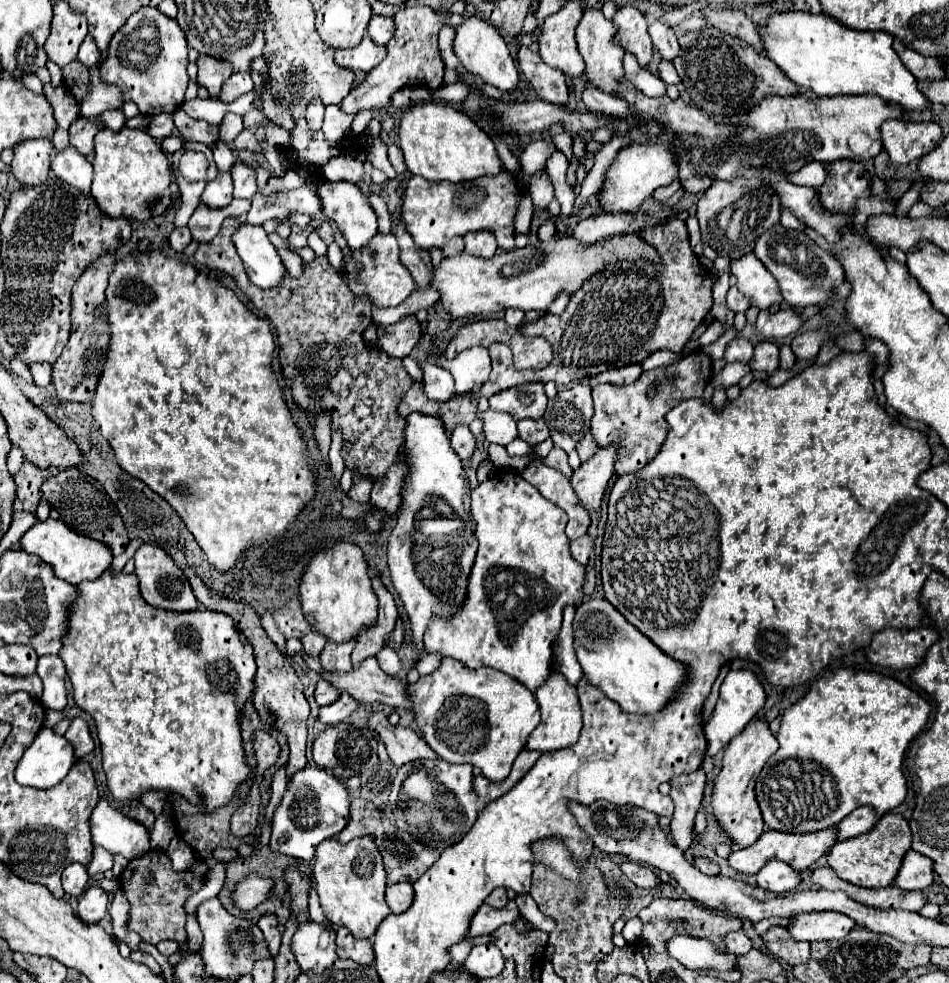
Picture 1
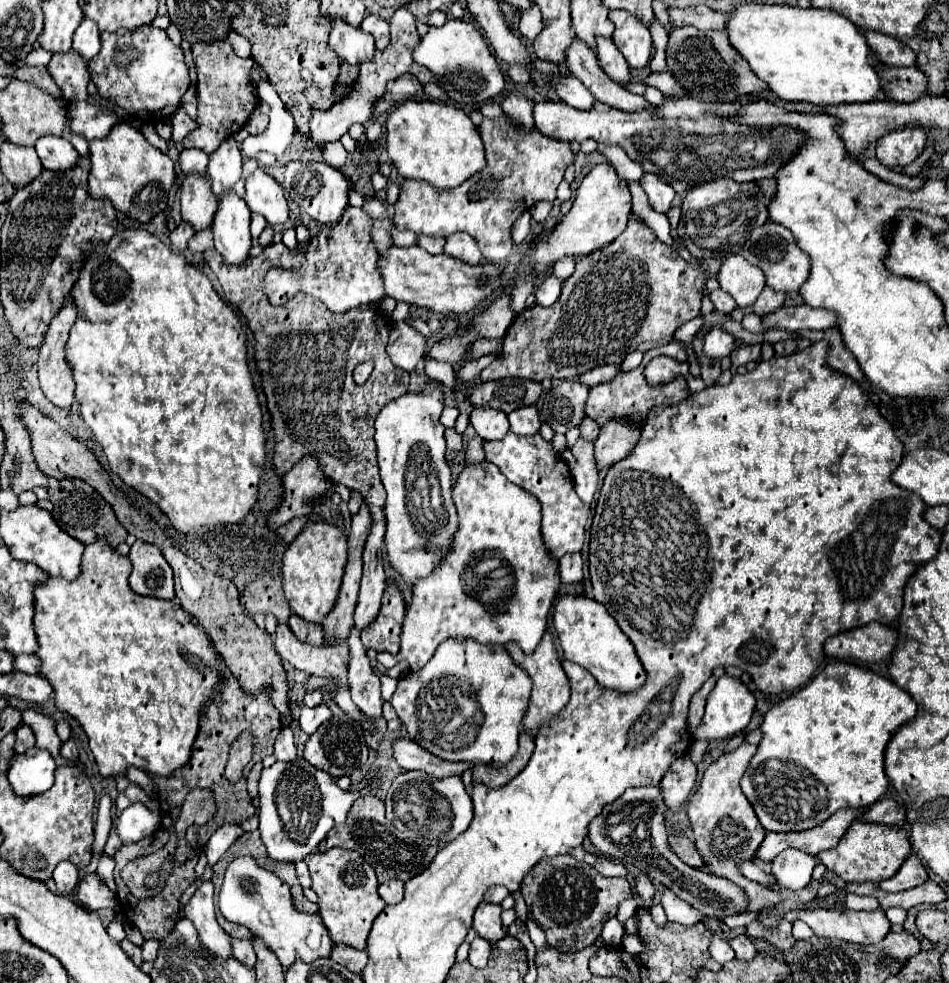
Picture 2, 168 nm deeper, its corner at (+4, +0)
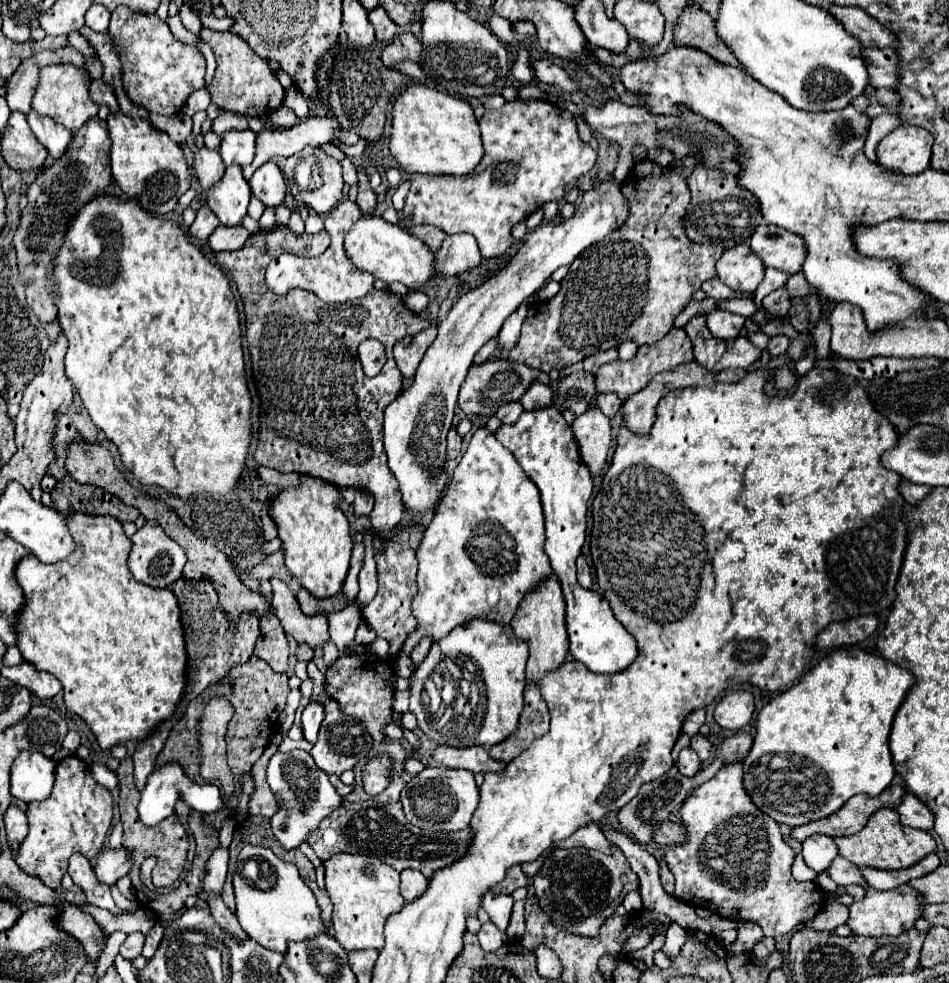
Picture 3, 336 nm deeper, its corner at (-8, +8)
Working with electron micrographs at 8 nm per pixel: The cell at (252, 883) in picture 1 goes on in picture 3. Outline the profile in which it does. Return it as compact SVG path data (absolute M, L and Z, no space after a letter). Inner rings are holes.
M244 846L238 854L236 868L234 868L234 894L236 894L236 918L244 932L262 944L268 950L284 954L288 948L288 940L306 940L316 936L318 932L328 932L328 928L320 920L320 908L312 890L304 884L298 874L298 868L290 862L280 860L272 850L262 846ZM248 858L266 860L272 866L274 882L270 886L260 888L252 880L242 876L244 864Z

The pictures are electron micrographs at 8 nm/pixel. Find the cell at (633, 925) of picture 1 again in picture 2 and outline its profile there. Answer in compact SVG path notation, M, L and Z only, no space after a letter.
M624 934L624 938L622 938L622 946L626 946L628 952L630 952L632 956L638 956L638 954L642 952L640 938L638 938L636 934Z

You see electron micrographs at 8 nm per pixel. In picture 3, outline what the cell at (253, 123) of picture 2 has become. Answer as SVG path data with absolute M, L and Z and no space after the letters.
M280 106L278 110L274 110L270 114L270 124L274 124L274 126L294 126L296 124L296 114L290 108Z

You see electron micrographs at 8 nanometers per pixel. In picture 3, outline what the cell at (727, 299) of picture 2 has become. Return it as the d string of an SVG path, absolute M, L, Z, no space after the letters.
M710 278L702 282L702 290L706 292L708 298L714 298L714 300L728 300L732 296L732 290L726 284L722 284L718 278Z

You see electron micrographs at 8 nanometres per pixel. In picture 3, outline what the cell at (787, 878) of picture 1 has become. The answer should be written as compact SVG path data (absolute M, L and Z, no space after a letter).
M814 834L808 840L804 840L802 856L804 856L804 862L812 870L824 872L830 866L830 862L838 856L838 846L834 844L834 840L830 836Z

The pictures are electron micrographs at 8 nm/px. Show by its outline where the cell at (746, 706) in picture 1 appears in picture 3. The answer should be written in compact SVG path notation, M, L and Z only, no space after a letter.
M734 690L718 702L714 710L714 720L720 724L724 730L740 730L750 724L754 714L754 696L744 690Z

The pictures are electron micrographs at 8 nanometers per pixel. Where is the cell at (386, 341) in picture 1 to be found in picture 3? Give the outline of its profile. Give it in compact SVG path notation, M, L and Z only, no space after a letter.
M432 324L430 328L426 328L424 332L418 332L416 336L406 336L404 340L400 340L394 346L394 360L398 364L398 370L402 372L404 378L412 378L426 348L434 342L438 328L436 324Z

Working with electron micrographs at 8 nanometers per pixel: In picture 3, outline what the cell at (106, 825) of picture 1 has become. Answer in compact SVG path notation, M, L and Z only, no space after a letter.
M170 762L170 764L162 764L158 766L150 776L148 776L148 784L142 790L142 798L138 804L138 814L144 826L154 826L160 824L164 818L168 818L170 814L174 814L174 806L178 800L184 800L190 808L194 808L200 814L214 814L220 810L226 810L226 800L222 798L218 786L214 784L196 784L192 782L184 770L180 768L178 762Z

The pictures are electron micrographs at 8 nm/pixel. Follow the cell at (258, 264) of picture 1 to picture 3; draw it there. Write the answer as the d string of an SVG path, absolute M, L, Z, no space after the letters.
M230 164L222 180L218 180L218 184L214 184L206 194L206 204L218 216L220 224L236 226L246 216L250 196L252 192L242 176L242 168L238 164Z

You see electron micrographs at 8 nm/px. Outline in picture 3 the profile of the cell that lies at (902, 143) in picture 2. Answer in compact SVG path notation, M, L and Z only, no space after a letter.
M900 124L876 146L878 166L898 174L918 174L928 168L932 134L918 126Z

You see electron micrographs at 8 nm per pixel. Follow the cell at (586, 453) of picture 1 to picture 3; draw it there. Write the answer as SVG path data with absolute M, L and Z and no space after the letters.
M604 392L604 394L600 394L596 402L598 402L598 408L600 408L608 418L612 418L612 416L620 410L620 406L622 406L622 400L618 400L618 396L614 396L614 392Z

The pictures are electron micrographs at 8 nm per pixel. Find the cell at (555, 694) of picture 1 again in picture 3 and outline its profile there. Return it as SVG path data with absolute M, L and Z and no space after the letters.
M552 572L546 578L546 584L538 584L538 588L534 588L534 592L530 592L526 600L522 600L522 608L518 608L518 616L514 616L514 620L510 622L514 634L530 646L530 658L526 664L528 680L538 682L546 672L564 664L564 658L568 654L568 632L564 622L564 614L566 614L564 610L566 604L564 604L562 588L558 584L558 578Z

